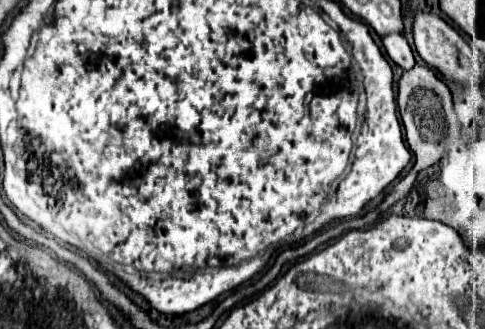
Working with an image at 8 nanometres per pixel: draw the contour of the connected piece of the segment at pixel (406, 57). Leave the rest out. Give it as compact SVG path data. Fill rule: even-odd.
M388 34L382 38L384 48L388 52L388 56L402 68L402 70L410 70L416 62L414 62L414 54L412 48L408 46L406 38L402 34Z

